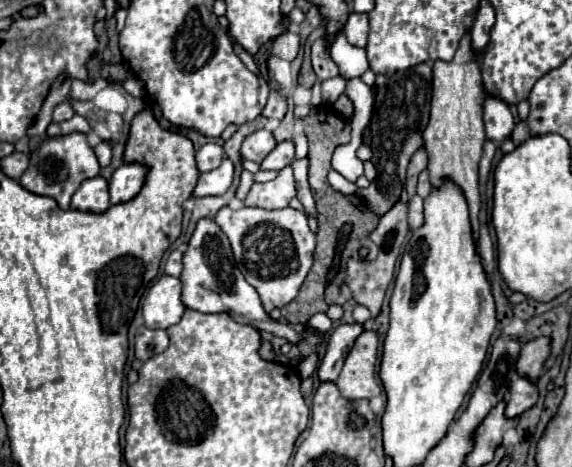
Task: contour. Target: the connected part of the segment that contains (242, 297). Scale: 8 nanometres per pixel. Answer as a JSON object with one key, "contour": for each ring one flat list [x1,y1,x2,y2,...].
{"contour":[[200,219,196,225,196,231,188,243,188,249,182,259,182,303,188,309,200,311,200,313,228,313,232,319,244,325,252,325,260,331,268,331,276,337,284,337,290,343,300,343,304,337,302,333,294,331,288,323,280,323,270,319,270,315,264,311,258,291,244,279,240,269,236,267,228,237,220,231,220,227,214,223,214,219]]}

